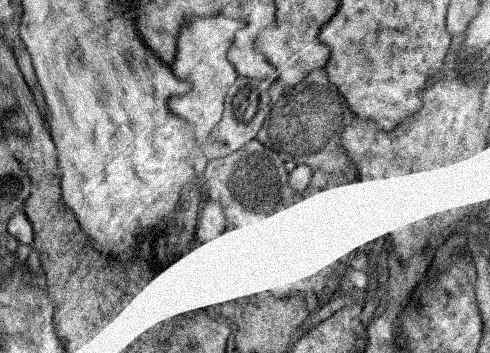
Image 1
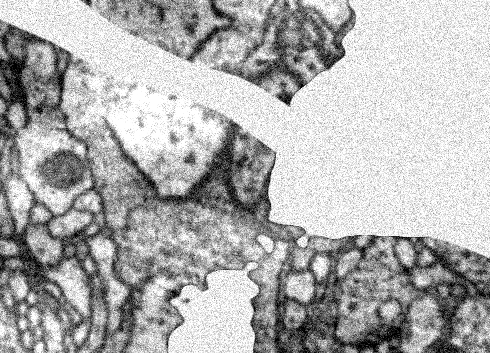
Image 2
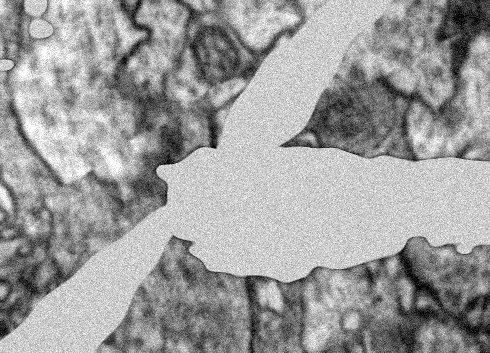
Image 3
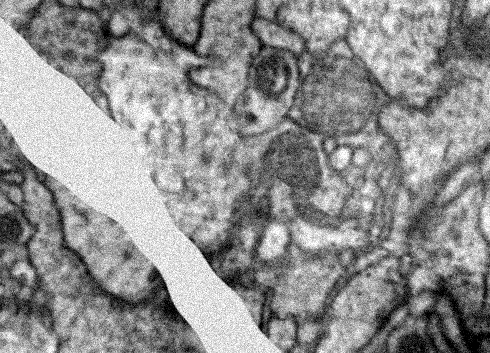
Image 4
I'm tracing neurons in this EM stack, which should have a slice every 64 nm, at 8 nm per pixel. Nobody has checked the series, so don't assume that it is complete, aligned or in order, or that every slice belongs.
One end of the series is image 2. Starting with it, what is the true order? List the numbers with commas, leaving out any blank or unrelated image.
2, 3, 1, 4

